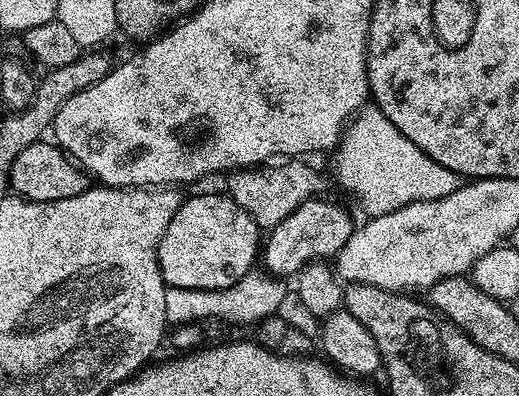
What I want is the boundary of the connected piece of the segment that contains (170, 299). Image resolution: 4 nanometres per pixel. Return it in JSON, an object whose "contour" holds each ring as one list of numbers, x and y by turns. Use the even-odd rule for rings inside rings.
{"contour":[[252,270,245,277,242,277,237,284,225,289,207,290,168,286,165,292,165,314,168,325,183,326,209,318,260,322,276,315,285,298,284,286,286,285,266,273,263,274,259,273,258,270]]}

